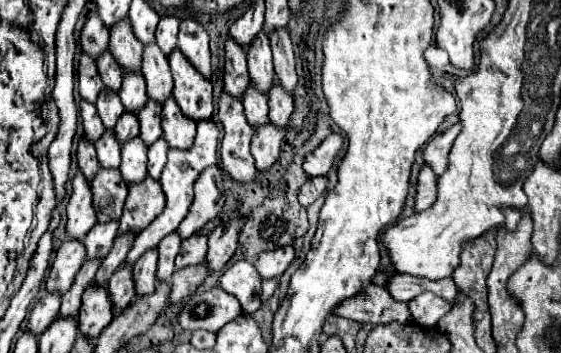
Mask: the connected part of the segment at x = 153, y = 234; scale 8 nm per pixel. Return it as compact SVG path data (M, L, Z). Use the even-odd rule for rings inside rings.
M208 119L208 121L198 121L198 133L196 133L192 149L188 149L188 151L170 149L168 151L168 163L166 163L166 167L162 171L162 179L160 179L162 191L166 195L166 207L134 239L134 245L132 245L132 249L128 251L128 257L126 257L126 265L134 265L138 261L138 257L142 257L142 253L146 253L150 249L156 249L156 245L162 241L162 237L166 237L168 233L172 233L174 229L178 229L180 221L186 217L186 213L188 213L188 209L192 205L192 199L194 199L194 181L200 177L200 173L206 167L218 163L218 159L216 159L216 147L218 147L218 127L216 127L214 119Z

